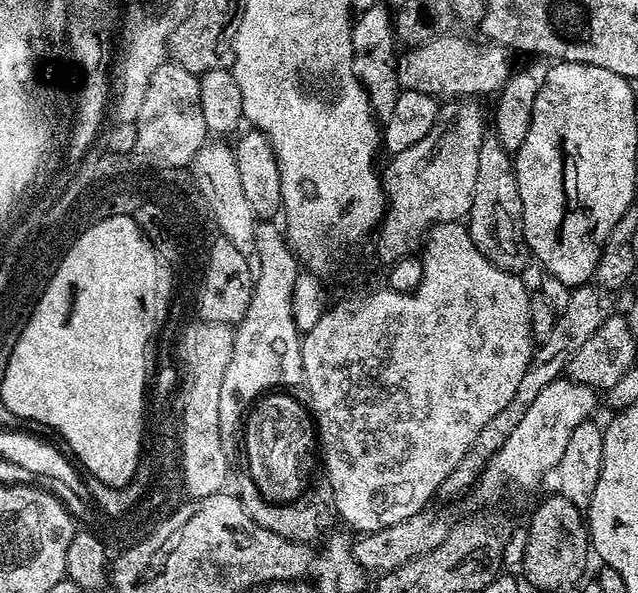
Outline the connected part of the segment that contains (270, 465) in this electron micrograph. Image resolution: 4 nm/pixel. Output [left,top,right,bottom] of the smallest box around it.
[243,391,317,503]

